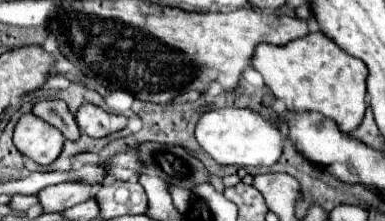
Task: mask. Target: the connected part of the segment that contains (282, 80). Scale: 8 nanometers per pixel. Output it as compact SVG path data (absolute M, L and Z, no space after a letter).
M321 31L293 39L285 45L259 45L253 55L253 67L263 75L271 93L285 99L289 111L317 111L333 119L343 133L351 133L361 125L367 109L367 67L361 59L347 55Z

